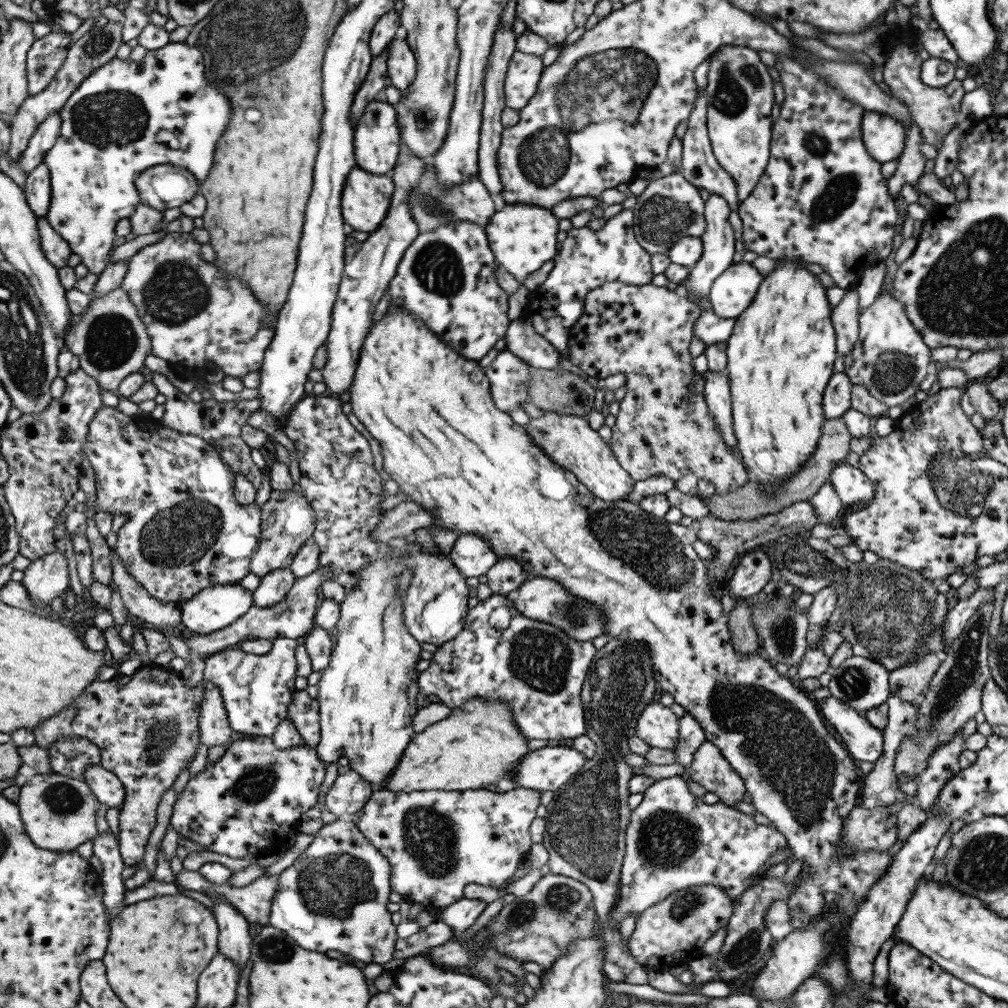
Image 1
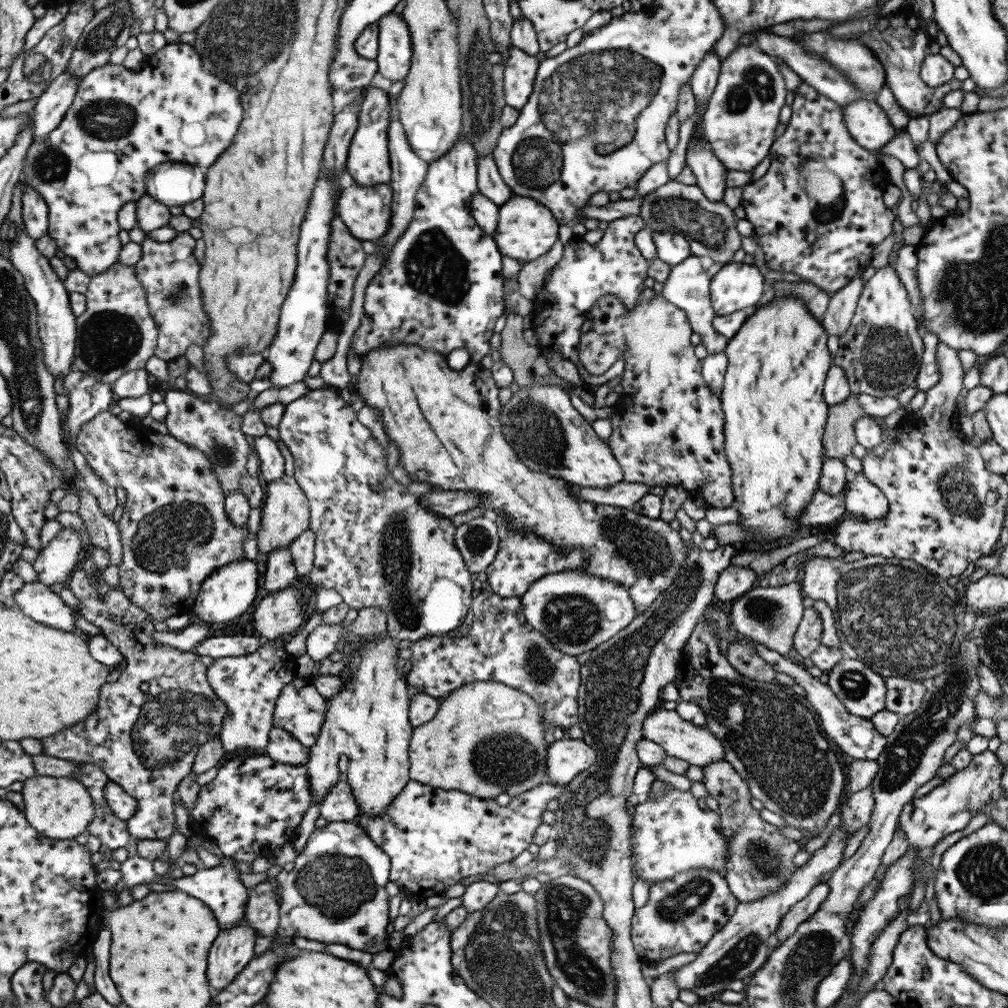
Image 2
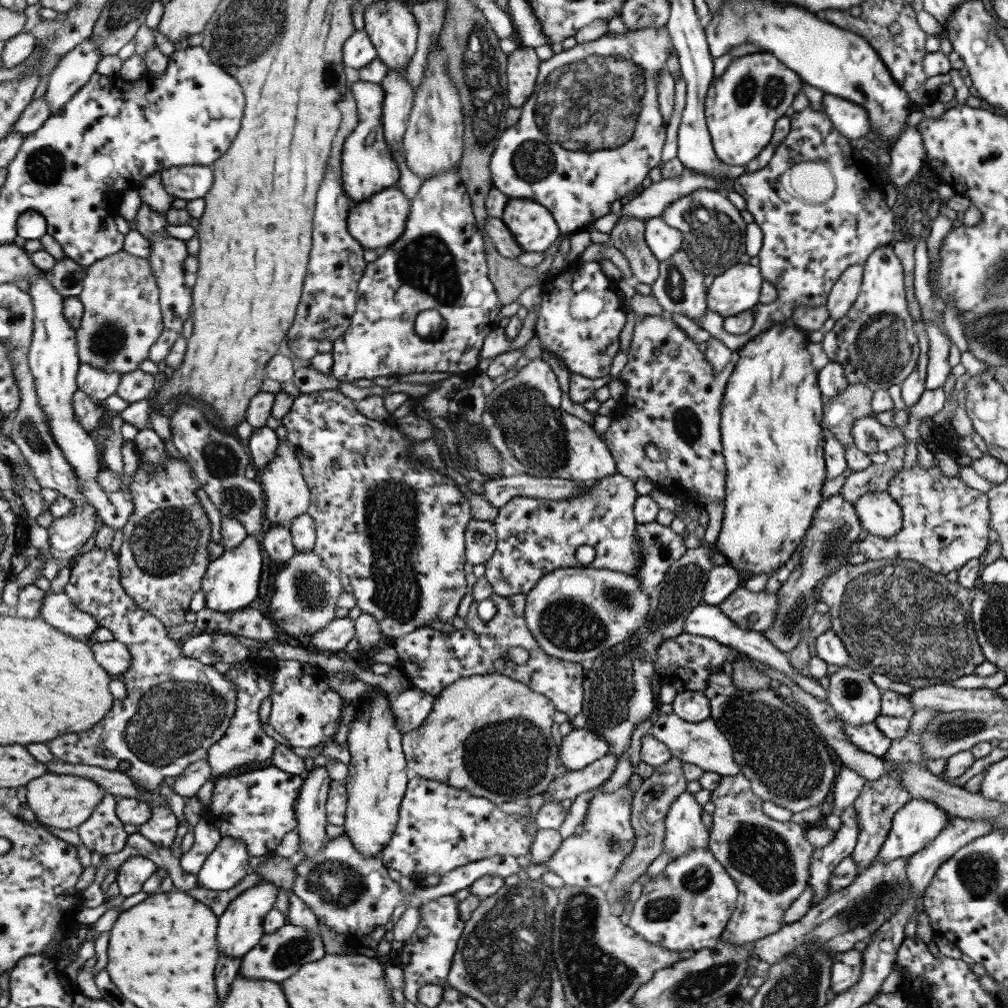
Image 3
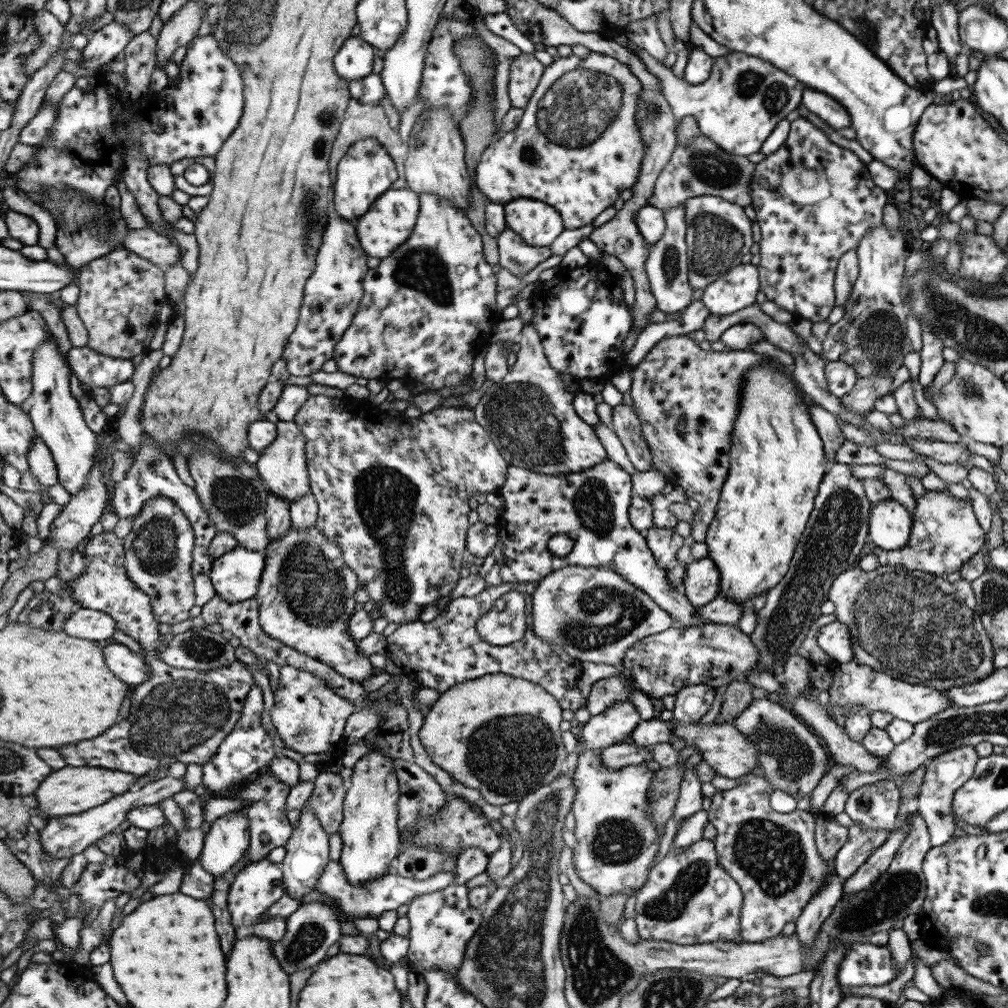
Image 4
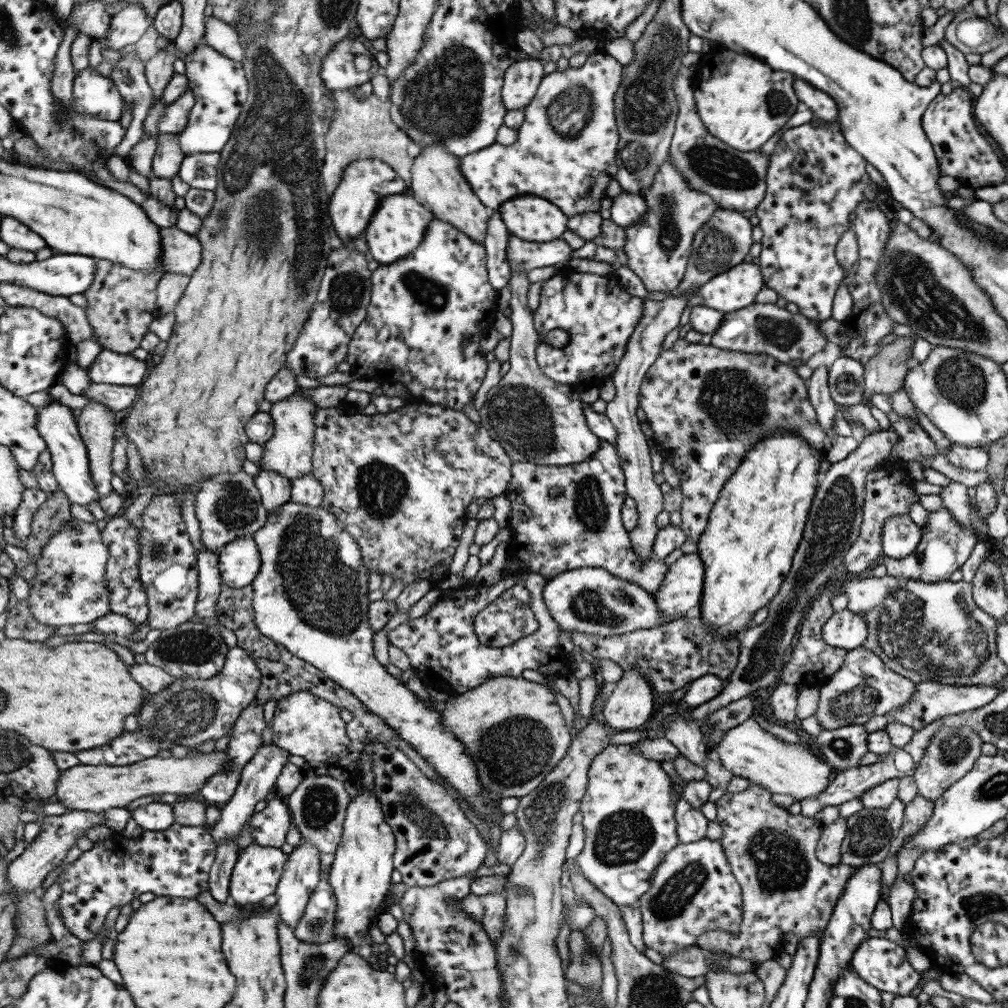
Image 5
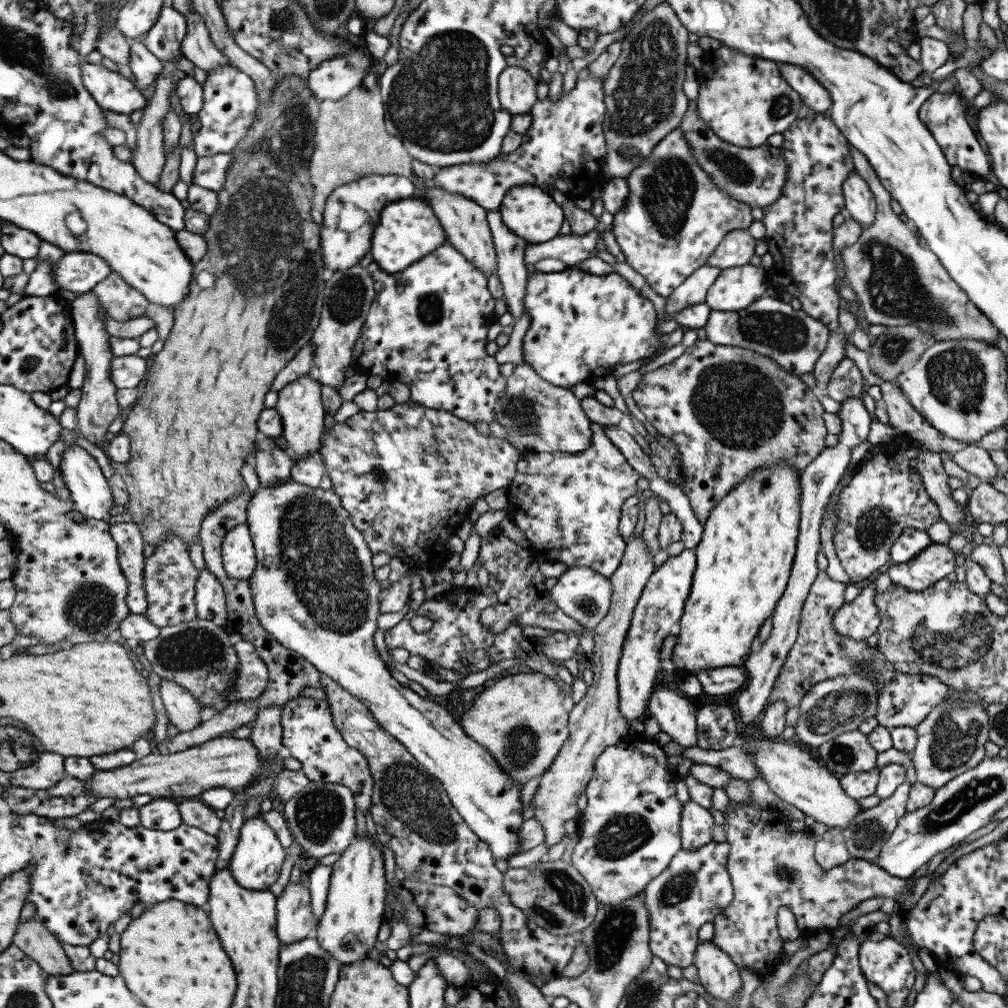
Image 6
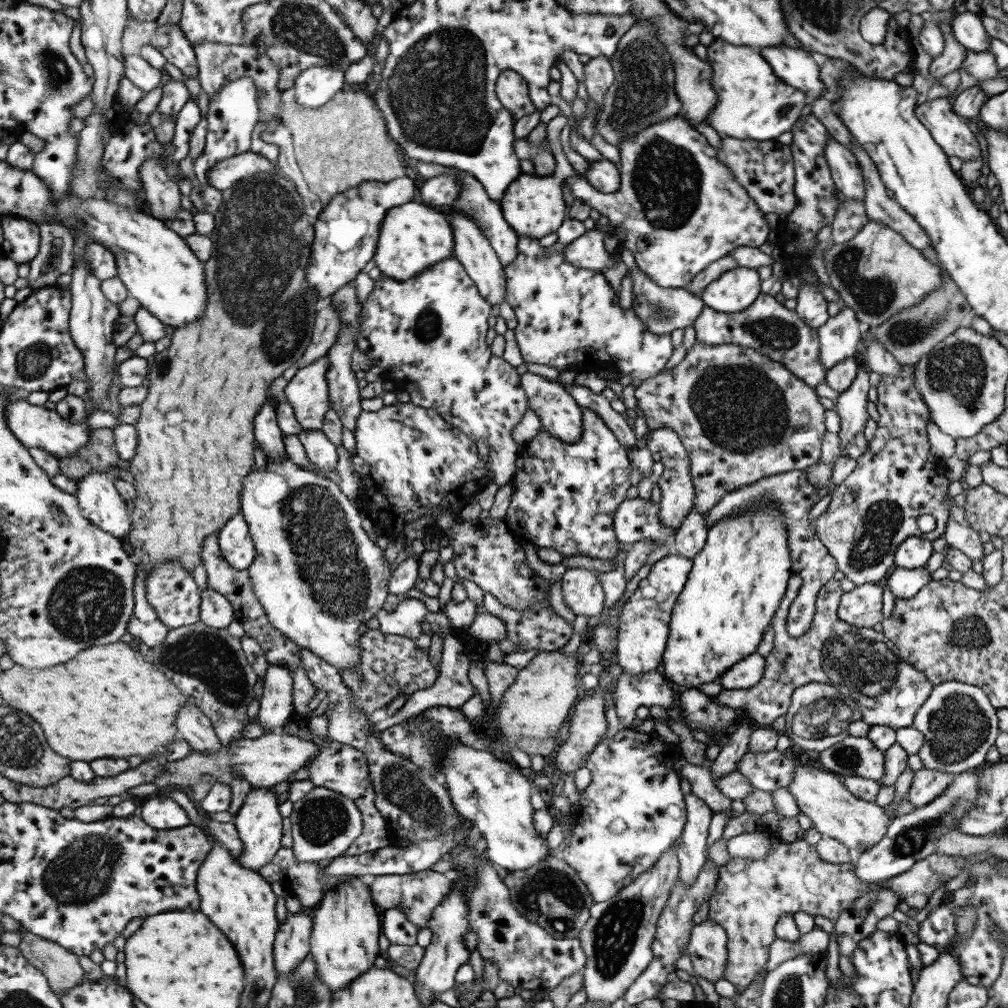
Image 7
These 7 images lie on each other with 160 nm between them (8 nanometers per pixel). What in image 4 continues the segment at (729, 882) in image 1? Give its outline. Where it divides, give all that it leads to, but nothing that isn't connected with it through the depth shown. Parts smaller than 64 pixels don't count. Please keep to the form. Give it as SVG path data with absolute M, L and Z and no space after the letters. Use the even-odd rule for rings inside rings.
M693 767L686 768L679 783L678 795L674 804L673 821L677 828L679 824L690 817L694 812L701 811L701 788L695 774L693 774Z

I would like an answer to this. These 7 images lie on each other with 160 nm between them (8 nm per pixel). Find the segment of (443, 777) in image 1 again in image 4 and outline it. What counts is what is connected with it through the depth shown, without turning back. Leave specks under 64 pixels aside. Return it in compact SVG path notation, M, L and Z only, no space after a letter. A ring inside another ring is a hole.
M501 673L483 675L459 682L442 692L429 707L417 736L434 765L463 786L477 790L487 804L501 806L507 802L519 802L526 794L551 782L564 771L568 755L559 730L561 711L548 692L532 682Z

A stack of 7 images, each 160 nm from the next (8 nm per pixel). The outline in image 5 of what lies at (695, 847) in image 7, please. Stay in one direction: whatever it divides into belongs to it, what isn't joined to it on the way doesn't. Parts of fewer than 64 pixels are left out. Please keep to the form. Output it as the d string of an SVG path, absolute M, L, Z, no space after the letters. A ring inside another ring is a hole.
M681 796L674 804L674 822L678 843L696 842L705 837L708 821Z

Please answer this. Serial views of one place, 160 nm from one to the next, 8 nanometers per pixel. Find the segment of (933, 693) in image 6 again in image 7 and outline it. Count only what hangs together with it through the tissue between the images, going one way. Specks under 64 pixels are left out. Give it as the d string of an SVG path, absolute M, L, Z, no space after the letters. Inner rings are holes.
M792 573L785 585L785 592L771 618L773 648L764 657L764 671L757 685L747 689L723 689L717 696L709 697L713 704L745 710L755 727L770 726L775 718L784 716L791 702L791 694L808 682L832 685L847 702L855 702L861 713L860 720L867 725L881 725L893 731L912 726L912 721L933 690L922 672L905 662L896 646L882 633L872 629L855 628L843 623L836 615L841 593L839 581L829 579L817 593L812 623L799 638L791 638L786 632L786 616L789 605L801 586L801 578Z

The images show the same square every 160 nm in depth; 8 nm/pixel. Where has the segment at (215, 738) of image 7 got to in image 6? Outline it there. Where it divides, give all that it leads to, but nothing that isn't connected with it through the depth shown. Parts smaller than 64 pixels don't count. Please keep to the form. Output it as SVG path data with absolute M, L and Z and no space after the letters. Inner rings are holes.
M167 679L159 686L166 713L178 732L193 731L209 716L187 688Z

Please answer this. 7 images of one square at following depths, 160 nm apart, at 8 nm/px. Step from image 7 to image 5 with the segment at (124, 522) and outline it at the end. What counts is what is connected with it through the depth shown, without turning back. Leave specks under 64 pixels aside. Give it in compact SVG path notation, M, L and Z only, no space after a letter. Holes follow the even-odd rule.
M51 397L49 405L40 409L38 414L38 427L48 444L51 454L52 471L57 477L60 489L67 494L71 502L81 506L93 504L98 500L96 482L92 477L92 468L88 446L80 433L80 426L77 422L78 417L73 414L73 409L69 406L61 405Z

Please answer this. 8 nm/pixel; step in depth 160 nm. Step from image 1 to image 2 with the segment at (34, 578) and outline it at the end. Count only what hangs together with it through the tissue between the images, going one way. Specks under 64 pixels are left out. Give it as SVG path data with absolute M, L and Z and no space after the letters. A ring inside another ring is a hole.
M62 527L47 546L39 551L33 568L39 582L51 586L58 582L70 582L79 554L83 550L84 540L79 531Z

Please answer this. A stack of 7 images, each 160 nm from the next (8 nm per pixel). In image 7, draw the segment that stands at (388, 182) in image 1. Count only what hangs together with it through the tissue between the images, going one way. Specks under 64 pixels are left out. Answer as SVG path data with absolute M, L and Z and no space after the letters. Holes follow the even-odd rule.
M406 202L390 209L377 238L377 253L374 258L381 275L395 281L407 281L429 269L429 266L450 258L453 249L452 230L441 209L425 203Z

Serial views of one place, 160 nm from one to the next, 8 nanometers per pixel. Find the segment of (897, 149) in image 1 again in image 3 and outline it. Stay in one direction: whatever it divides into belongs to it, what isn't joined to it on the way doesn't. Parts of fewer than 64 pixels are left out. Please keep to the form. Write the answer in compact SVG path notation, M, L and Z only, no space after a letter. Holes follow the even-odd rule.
M830 94L821 97L820 106L833 128L845 138L857 140L869 134L870 122L860 106Z

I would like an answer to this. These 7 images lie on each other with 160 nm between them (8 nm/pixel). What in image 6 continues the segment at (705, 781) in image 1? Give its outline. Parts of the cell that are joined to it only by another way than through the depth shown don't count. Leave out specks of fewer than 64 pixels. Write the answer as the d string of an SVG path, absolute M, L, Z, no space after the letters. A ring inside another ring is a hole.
M731 800L727 809L722 812L725 842L729 843L726 869L731 881L732 899L724 909L712 918L713 936L710 941L730 956L736 968L741 970L765 972L768 967L777 962L777 948L780 946L776 923L776 912L779 908L787 907L795 917L797 928L801 935L815 931L829 931L837 927L841 916L853 910L860 902L867 898L883 896L889 903L896 900L906 890L908 884L915 884L916 878L910 882L909 877L894 877L879 868L874 862L850 857L843 864L822 869L813 859L813 837L809 832L791 831L785 826L780 811L764 808L750 802Z

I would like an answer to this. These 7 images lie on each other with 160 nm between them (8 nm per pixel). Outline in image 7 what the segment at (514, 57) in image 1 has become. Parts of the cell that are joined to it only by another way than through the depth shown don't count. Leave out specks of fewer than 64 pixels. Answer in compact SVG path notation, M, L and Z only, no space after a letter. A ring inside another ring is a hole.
M505 69L498 74L494 93L513 121L535 111L528 94L528 84L513 70Z

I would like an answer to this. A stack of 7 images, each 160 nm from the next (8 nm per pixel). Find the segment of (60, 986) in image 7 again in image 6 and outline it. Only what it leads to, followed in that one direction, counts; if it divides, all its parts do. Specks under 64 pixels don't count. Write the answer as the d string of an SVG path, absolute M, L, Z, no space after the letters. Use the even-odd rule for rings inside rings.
M36 916L19 926L14 943L36 959L50 976L68 976L76 972L62 942L36 920Z

